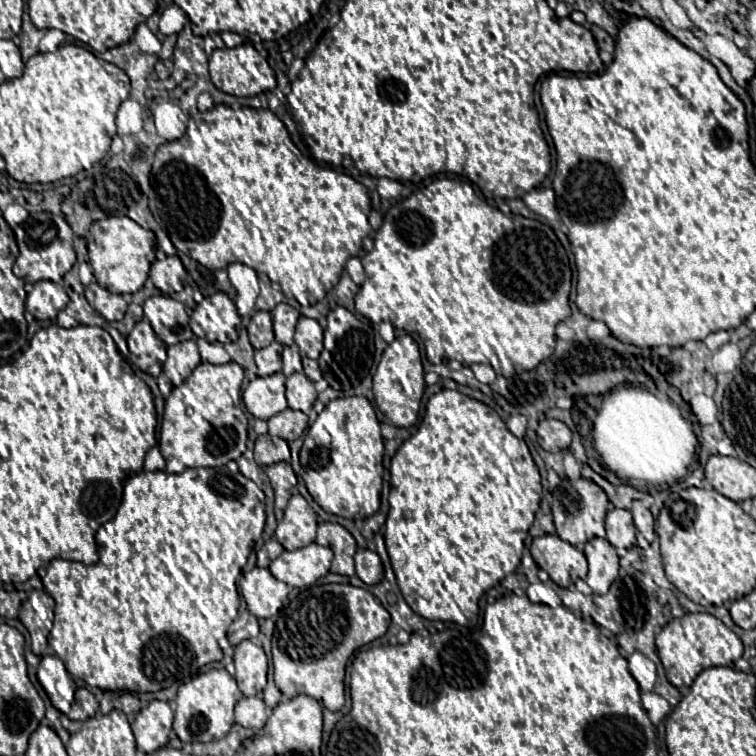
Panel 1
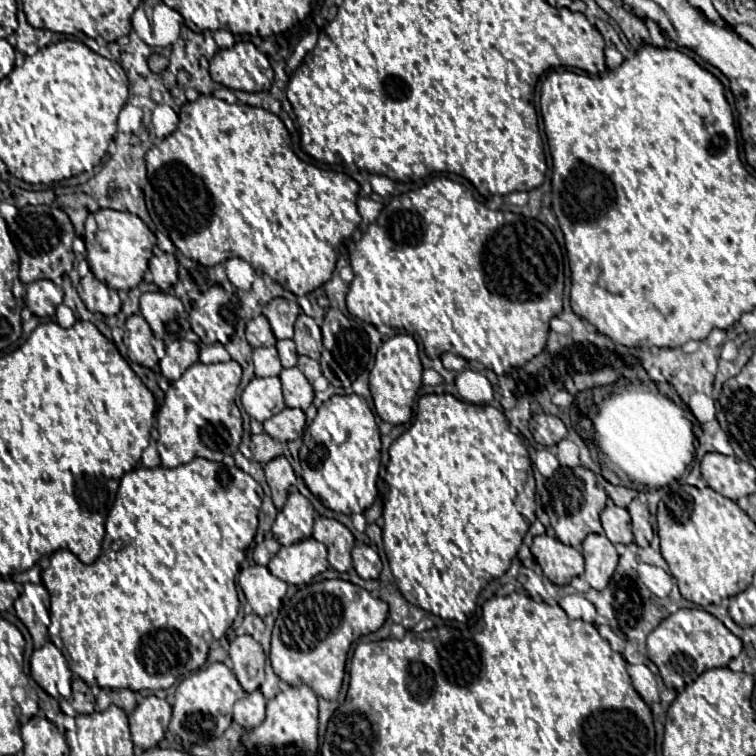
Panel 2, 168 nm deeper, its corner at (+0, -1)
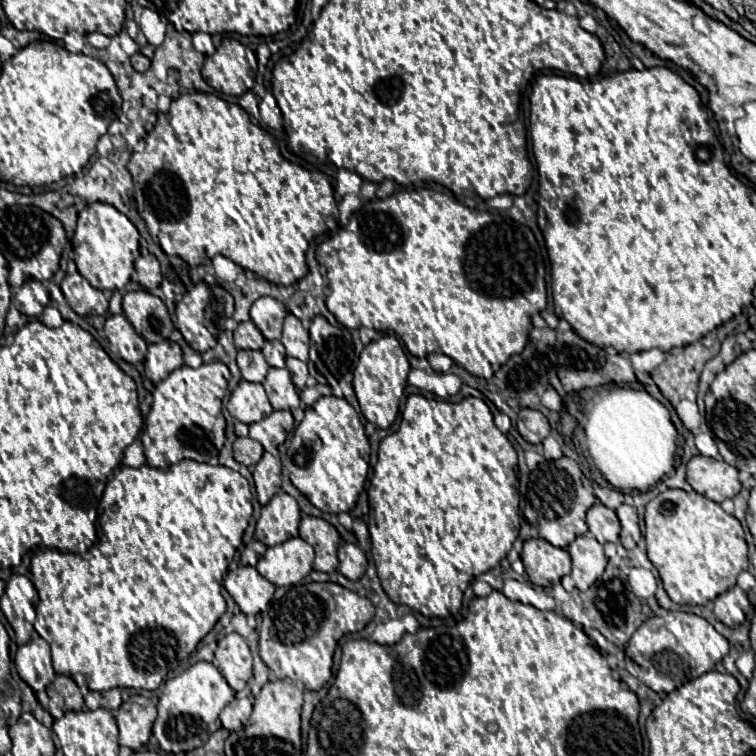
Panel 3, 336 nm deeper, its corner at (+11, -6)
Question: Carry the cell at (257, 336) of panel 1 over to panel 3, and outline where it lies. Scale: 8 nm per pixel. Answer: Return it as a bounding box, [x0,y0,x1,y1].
[235,320,265,350]

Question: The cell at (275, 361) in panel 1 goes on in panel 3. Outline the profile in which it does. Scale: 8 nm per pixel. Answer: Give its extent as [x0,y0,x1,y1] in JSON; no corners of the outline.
[237,350,269,382]

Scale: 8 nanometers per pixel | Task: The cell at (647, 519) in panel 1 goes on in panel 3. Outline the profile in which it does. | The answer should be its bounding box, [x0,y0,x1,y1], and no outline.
[617,504,641,542]

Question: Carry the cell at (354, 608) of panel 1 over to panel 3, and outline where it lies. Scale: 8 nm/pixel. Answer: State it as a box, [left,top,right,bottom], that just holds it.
[259,582,375,690]

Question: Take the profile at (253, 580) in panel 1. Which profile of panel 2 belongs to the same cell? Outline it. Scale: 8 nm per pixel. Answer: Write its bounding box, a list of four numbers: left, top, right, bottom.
[238,565,286,617]

